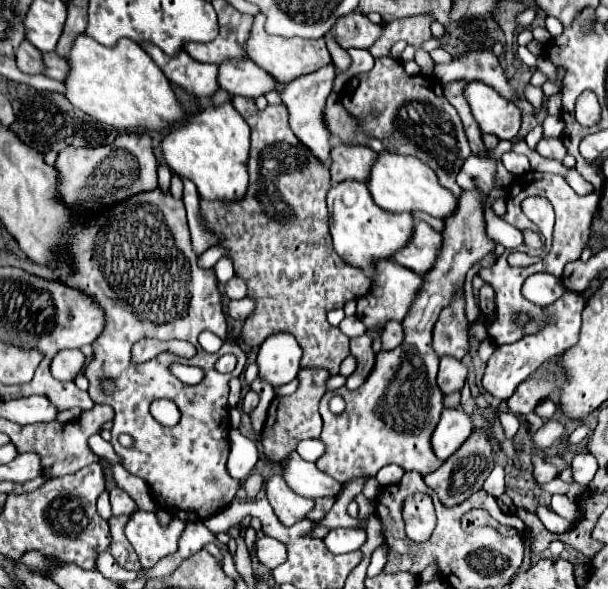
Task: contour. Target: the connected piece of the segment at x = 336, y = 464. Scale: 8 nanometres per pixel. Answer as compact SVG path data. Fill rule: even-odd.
M464 191L456 205L456 213L446 219L438 259L434 267L424 273L424 283L402 321L406 335L402 345L392 351L376 353L372 373L362 387L356 391L340 387L326 393L320 401L320 415L324 419L320 439L326 443L326 453L316 461L316 465L324 473L344 483L352 477L374 475L390 463L404 471L418 471L422 475L428 475L442 465L430 443L432 431L436 429L444 409L444 395L436 385L438 357L432 349L432 329L440 311L448 307L456 299L456 293L464 287L466 273L474 261L484 257L488 251L494 251L494 243L486 239L480 197ZM334 395L340 395L346 401L346 409L340 415L334 415L328 407Z

